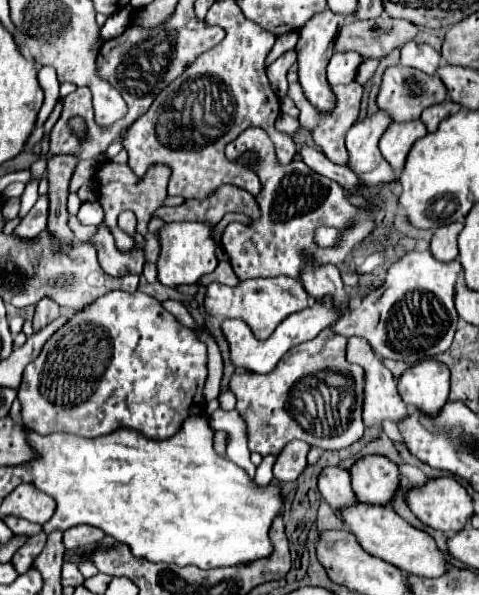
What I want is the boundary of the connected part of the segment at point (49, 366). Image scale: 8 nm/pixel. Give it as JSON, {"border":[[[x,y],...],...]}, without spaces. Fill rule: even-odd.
{"border":[[[108,292],[88,308],[80,310],[70,324],[64,324],[44,352],[28,364],[18,390],[22,404],[22,422],[28,430],[42,436],[68,432],[84,438],[96,438],[120,428],[140,432],[150,440],[166,440],[174,436],[190,414],[194,404],[202,404],[202,388],[208,376],[206,344],[198,334],[182,326],[162,304],[142,292]]]}

